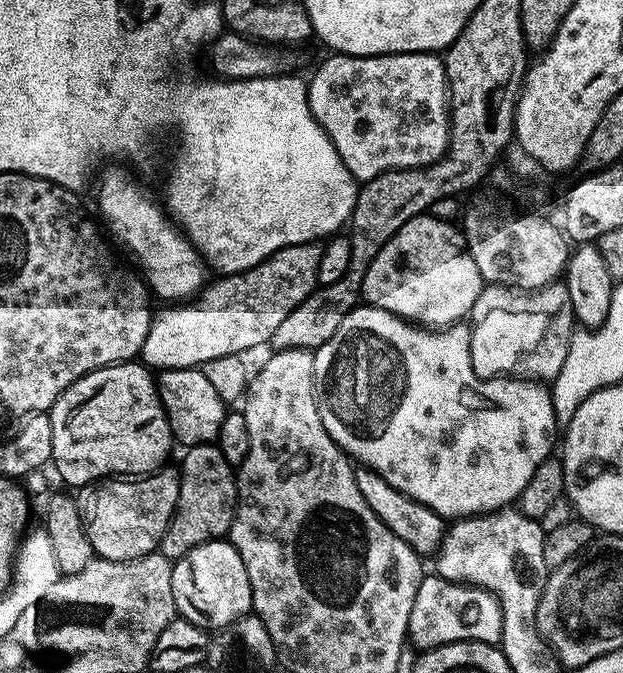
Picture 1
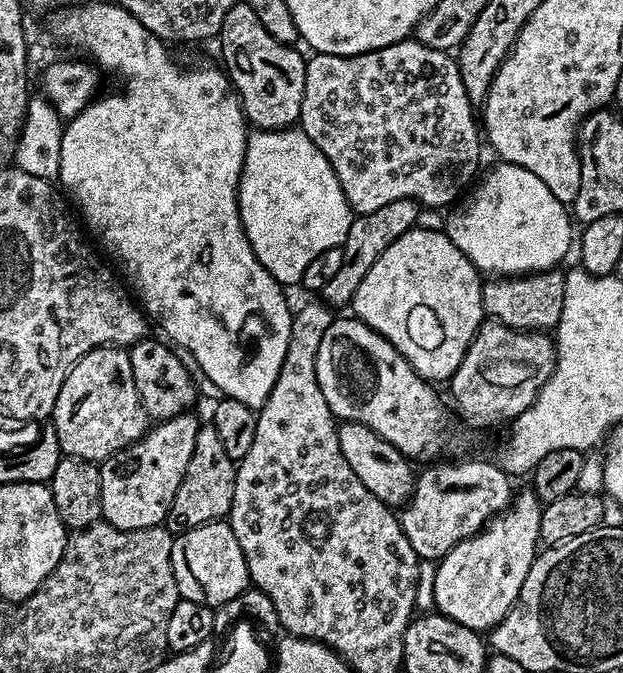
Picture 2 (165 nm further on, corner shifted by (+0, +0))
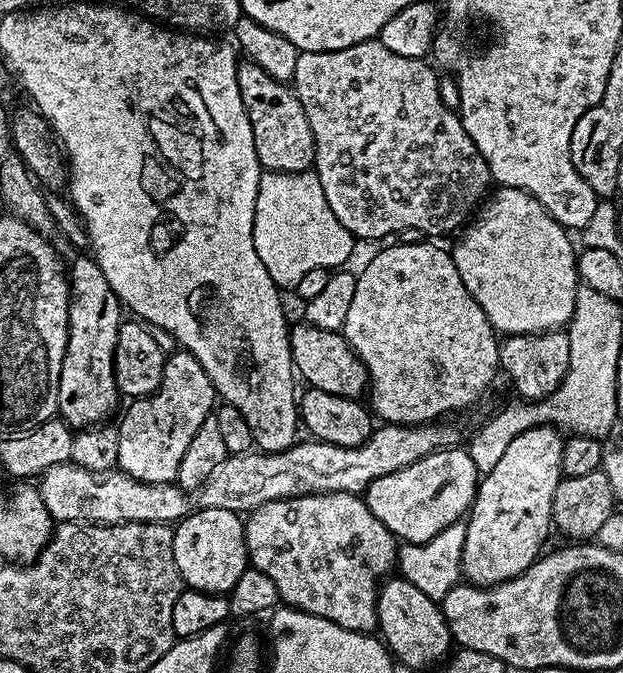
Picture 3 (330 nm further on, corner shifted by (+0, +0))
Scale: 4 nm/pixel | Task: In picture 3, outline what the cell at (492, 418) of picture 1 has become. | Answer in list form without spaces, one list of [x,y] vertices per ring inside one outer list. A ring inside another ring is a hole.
[[[307,322],[293,327],[292,362],[299,379],[305,380],[308,388],[326,390],[326,394],[338,394],[353,398],[363,397],[368,383],[368,367],[356,357],[356,352],[348,345],[348,340],[340,332],[327,332],[325,328],[316,328]]]

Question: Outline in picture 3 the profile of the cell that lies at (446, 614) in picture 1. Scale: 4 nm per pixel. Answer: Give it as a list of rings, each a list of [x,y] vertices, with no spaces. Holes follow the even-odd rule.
[[[547,424],[522,431],[506,447],[502,458],[481,479],[476,489],[476,500],[472,503],[470,515],[465,523],[465,546],[462,547],[460,571],[463,579],[470,584],[478,584],[481,588],[490,588],[521,576],[525,570],[541,555],[540,547],[553,531],[552,503],[554,490],[558,490],[558,482],[564,476],[562,470],[562,446],[565,437],[554,427]]]

